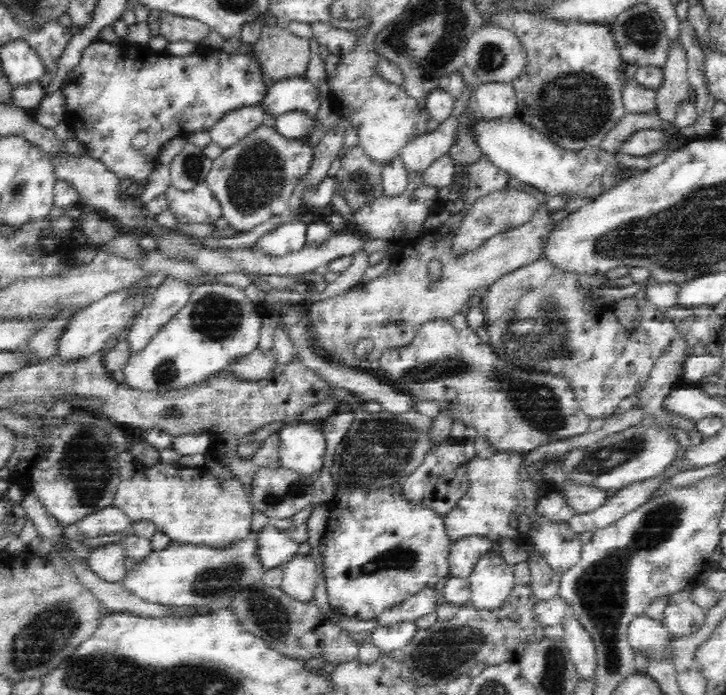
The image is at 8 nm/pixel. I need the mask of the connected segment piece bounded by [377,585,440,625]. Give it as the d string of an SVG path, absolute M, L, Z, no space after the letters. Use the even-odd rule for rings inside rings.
M426 586L420 590L414 597L406 598L401 605L394 609L386 610L385 614L381 615L378 622L383 625L394 624L400 622L416 622L418 619L436 611L438 606L438 588L436 586Z

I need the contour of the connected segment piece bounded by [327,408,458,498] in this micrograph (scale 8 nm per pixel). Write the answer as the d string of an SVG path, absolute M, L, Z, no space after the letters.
M416 408L400 414L389 412L353 413L349 429L333 450L328 468L333 487L332 498L344 496L353 490L374 490L393 482L400 482L404 475L410 474L423 460L434 445L457 442L450 432L445 435L434 433L436 417L421 414Z

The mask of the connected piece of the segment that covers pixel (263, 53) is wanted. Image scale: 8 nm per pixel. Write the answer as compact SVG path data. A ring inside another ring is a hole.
M273 24L261 29L259 37L253 42L254 50L262 61L262 67L271 78L279 81L289 77L300 77L305 74L309 62L309 41L292 33L286 25Z

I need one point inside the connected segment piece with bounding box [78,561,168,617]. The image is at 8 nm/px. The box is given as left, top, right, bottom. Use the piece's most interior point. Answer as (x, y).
(118, 598)

